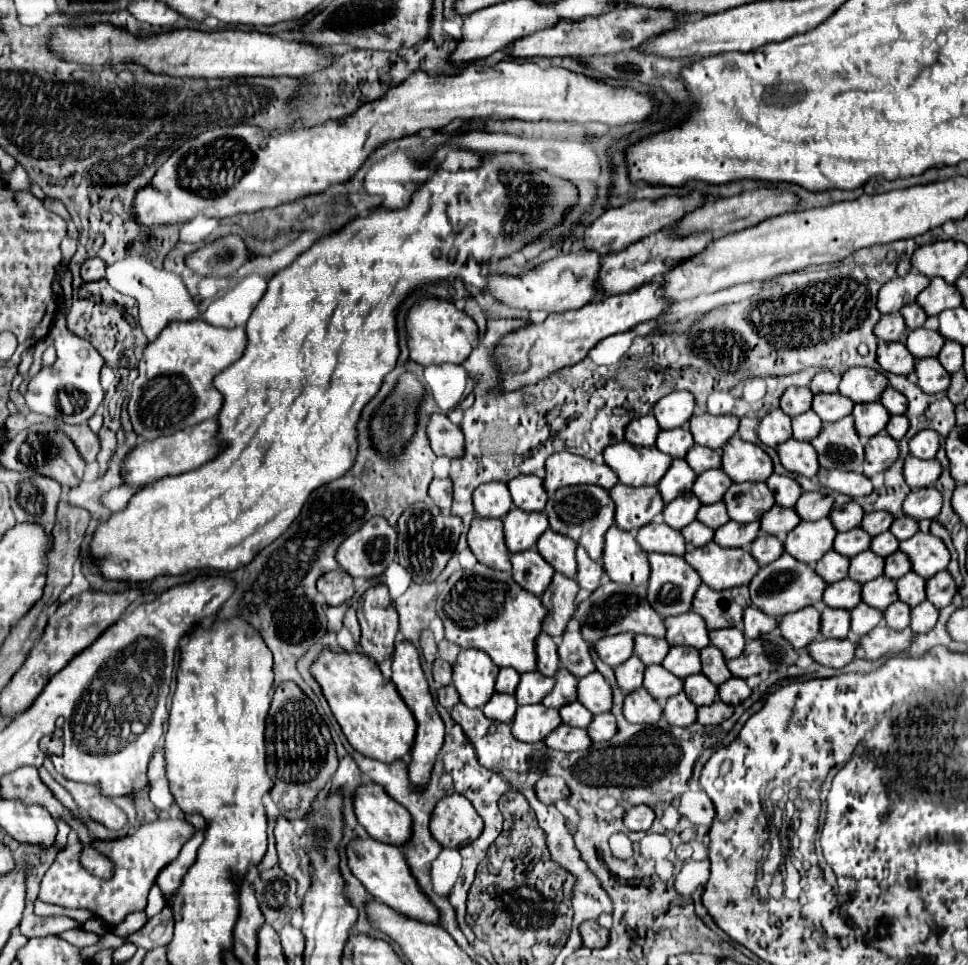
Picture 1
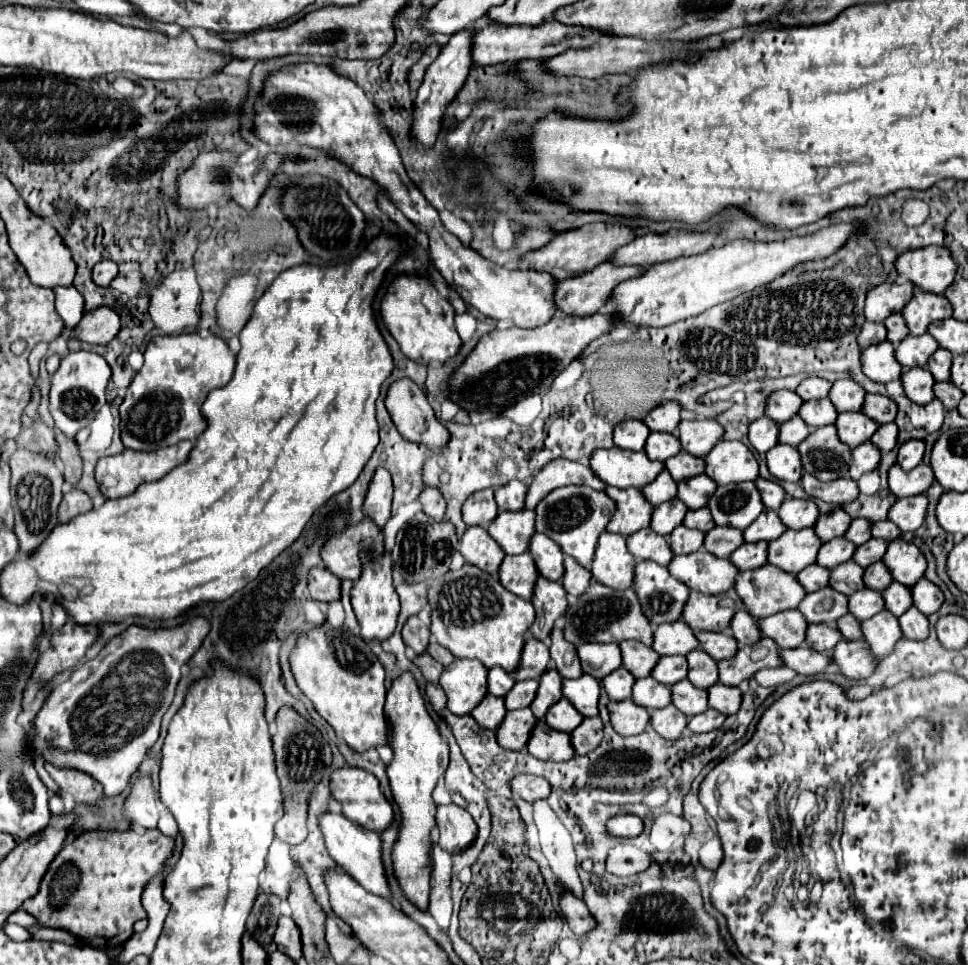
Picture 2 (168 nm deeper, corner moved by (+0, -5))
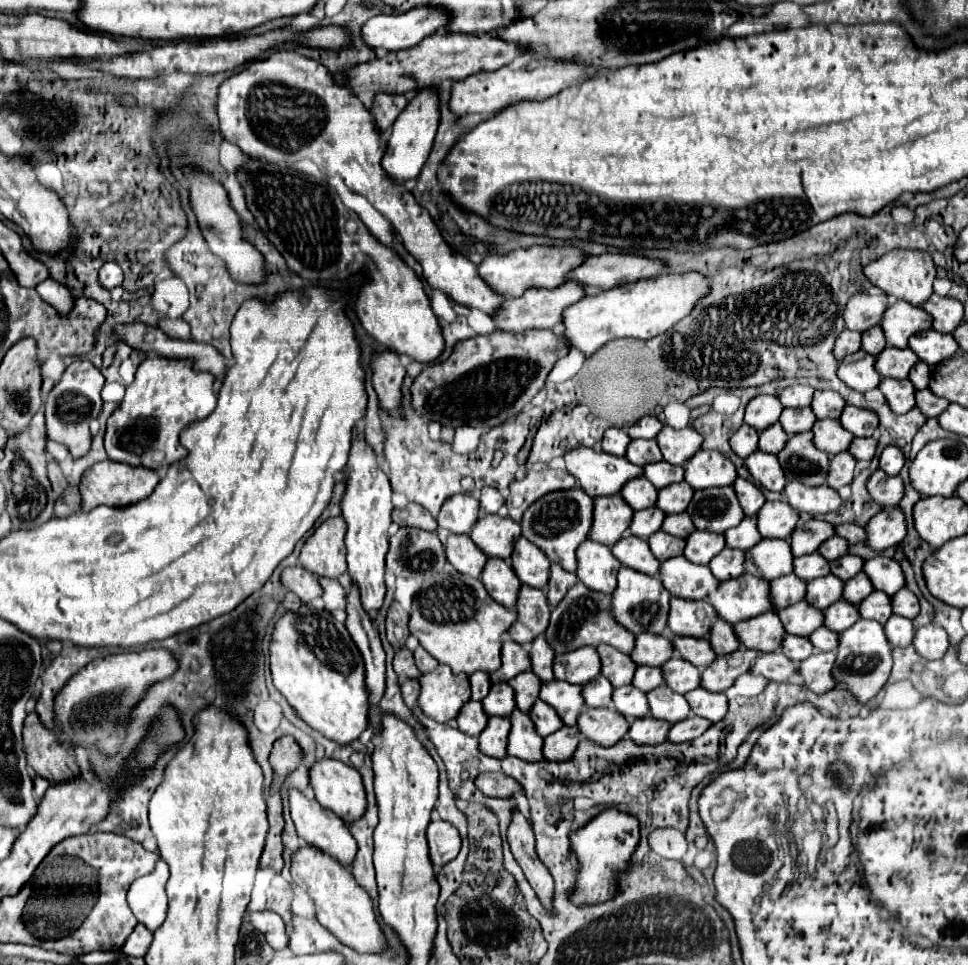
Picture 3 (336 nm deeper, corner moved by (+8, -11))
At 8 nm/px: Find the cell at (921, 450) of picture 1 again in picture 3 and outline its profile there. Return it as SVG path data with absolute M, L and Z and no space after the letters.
M888 447L888 449L882 451L878 465L880 465L880 469L886 471L888 475L898 475L900 469L902 469L902 465L904 465L904 455L902 455L902 451L896 449L896 447Z

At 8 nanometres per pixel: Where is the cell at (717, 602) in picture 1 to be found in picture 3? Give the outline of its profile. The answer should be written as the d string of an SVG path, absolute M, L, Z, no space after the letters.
M672 597L668 629L674 635L704 637L714 617L716 617L716 611L706 601L688 601L688 599Z

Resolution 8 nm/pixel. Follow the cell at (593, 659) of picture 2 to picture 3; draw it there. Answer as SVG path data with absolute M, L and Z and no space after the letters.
M580 647L572 653L554 657L554 679L568 681L572 685L584 685L600 675L600 657L594 647Z

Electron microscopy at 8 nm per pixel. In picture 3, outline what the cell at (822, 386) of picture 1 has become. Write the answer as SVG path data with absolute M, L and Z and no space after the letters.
M790 385L784 391L780 391L778 399L784 407L804 407L804 405L798 405L798 403L808 403L810 405L812 395L814 395L814 389L808 387L808 385Z

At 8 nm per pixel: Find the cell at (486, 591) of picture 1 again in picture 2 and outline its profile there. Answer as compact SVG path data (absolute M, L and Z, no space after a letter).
M466 563L462 569L448 571L446 577L432 581L428 603L432 605L430 631L442 647L452 651L454 657L478 659L488 669L500 665L508 673L516 671L520 651L524 649L524 633L536 615L530 601L524 601L504 589L496 575Z

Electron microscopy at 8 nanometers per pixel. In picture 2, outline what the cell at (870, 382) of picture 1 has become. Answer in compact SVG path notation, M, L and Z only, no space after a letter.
M838 379L834 381L828 397L834 403L834 407L842 413L842 411L860 411L860 407L864 405L864 395L866 391L854 379Z

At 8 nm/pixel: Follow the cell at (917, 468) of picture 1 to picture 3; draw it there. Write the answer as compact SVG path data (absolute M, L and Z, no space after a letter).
M876 469L868 483L866 483L868 495L872 501L876 501L880 507L894 507L900 503L904 495L904 485L900 477L888 477L882 469Z

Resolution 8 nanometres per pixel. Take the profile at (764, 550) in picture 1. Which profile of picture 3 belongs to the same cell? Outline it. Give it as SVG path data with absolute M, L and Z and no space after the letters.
M722 549L708 565L718 581L734 579L744 573L744 551L740 549Z

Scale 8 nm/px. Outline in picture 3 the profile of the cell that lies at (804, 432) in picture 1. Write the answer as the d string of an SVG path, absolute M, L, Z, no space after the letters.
M774 423L772 427L764 429L760 433L760 439L758 439L758 449L764 451L764 453L780 453L784 449L788 441L788 435L784 433L782 425L780 423Z

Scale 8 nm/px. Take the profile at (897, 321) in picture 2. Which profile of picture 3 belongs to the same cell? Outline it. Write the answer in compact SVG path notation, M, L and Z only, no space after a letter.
M878 325L862 333L862 351L876 355L876 353L880 353L880 349L884 349L884 347L886 347L886 339L884 339L882 329L880 329Z

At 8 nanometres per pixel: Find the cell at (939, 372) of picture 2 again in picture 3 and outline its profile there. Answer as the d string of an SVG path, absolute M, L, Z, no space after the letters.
M918 361L918 363L912 367L912 371L908 373L908 379L912 381L912 385L914 385L916 389L926 389L926 387L928 387L928 381L930 381L930 367L924 365L922 361Z

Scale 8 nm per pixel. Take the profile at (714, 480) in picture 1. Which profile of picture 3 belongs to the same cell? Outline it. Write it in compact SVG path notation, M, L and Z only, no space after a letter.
M672 483L664 489L660 489L660 495L656 499L656 507L660 507L664 513L682 513L686 511L690 499L692 499L692 487L682 483Z

